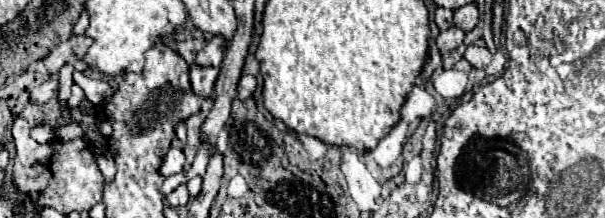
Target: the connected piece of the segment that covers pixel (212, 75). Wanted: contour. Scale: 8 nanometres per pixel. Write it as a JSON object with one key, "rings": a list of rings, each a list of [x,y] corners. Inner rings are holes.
{"rings":[[[193,64],[191,66],[191,86],[193,86],[195,94],[211,96],[217,76],[219,76],[219,68],[213,68],[213,66],[195,66]]]}

